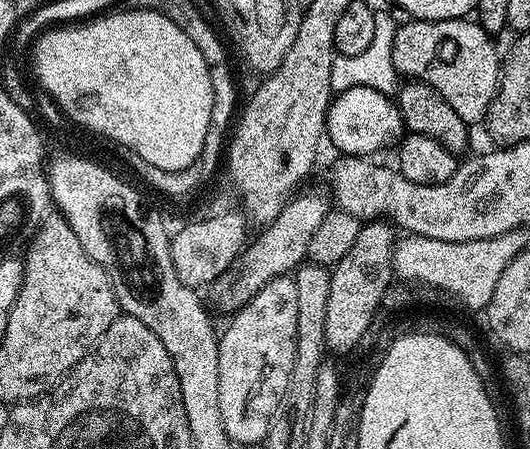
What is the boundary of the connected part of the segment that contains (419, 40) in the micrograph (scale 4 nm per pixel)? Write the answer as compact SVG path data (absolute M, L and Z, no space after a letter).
M473 18L459 20L414 20L406 19L398 27L395 42L391 50L391 58L395 62L398 77L408 78L410 81L418 80L431 86L463 118L463 122L470 126L484 121L489 115L489 107L497 93L497 84L501 81L502 53L497 53L493 45L494 37L481 27Z

